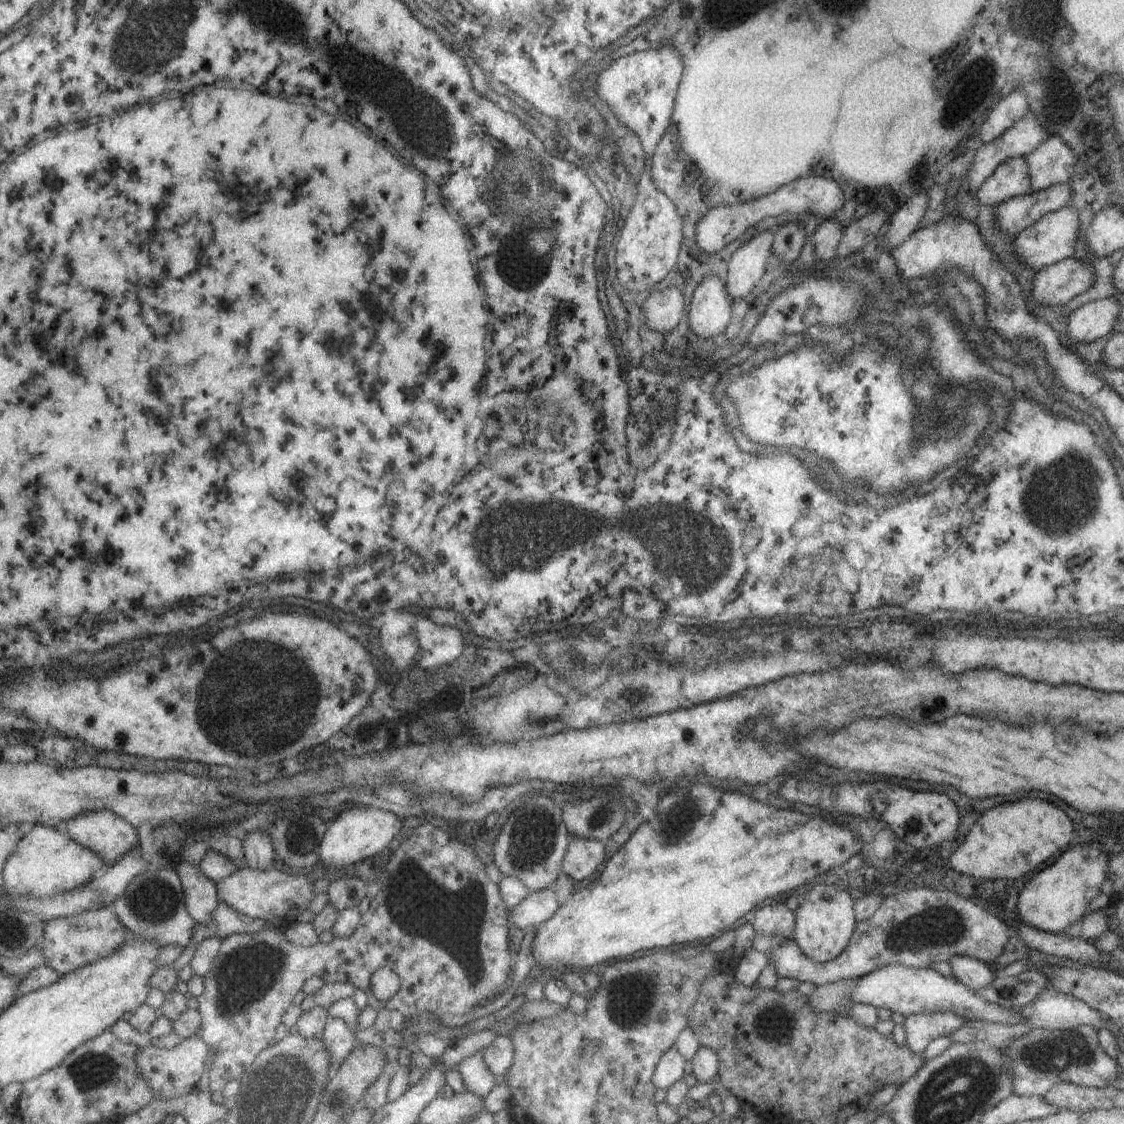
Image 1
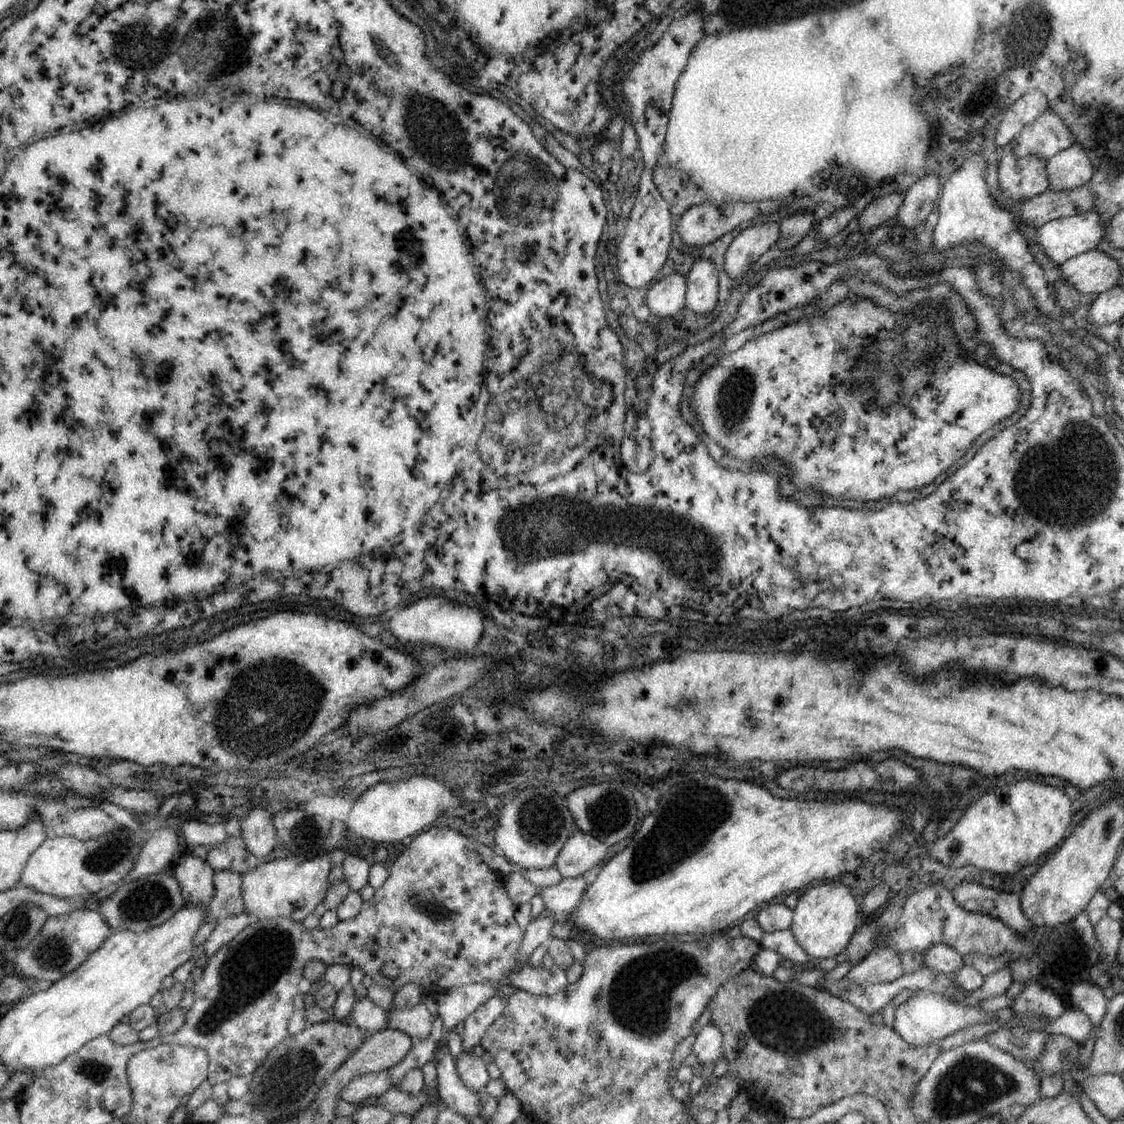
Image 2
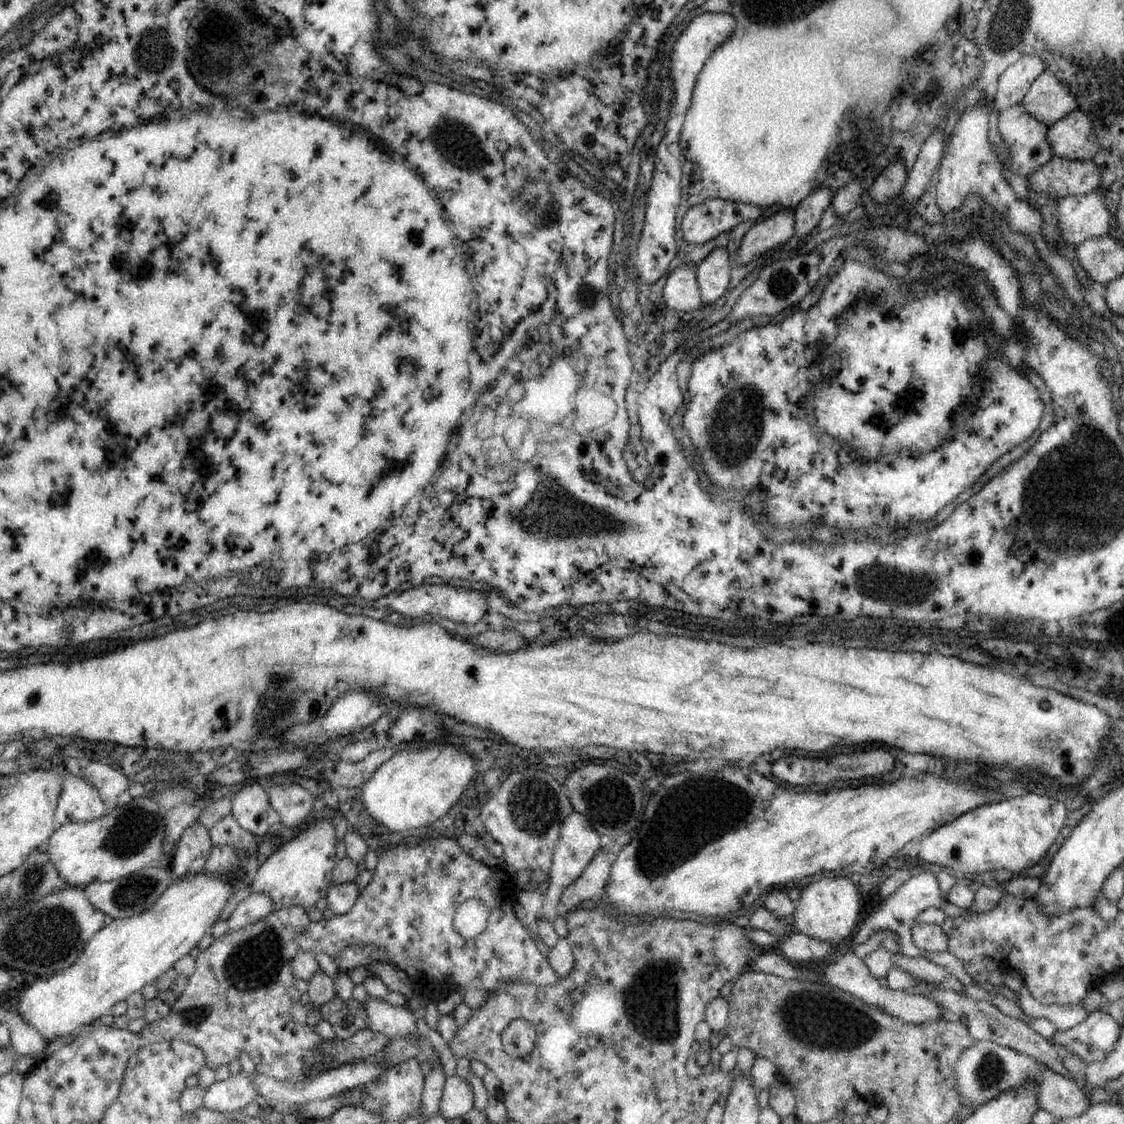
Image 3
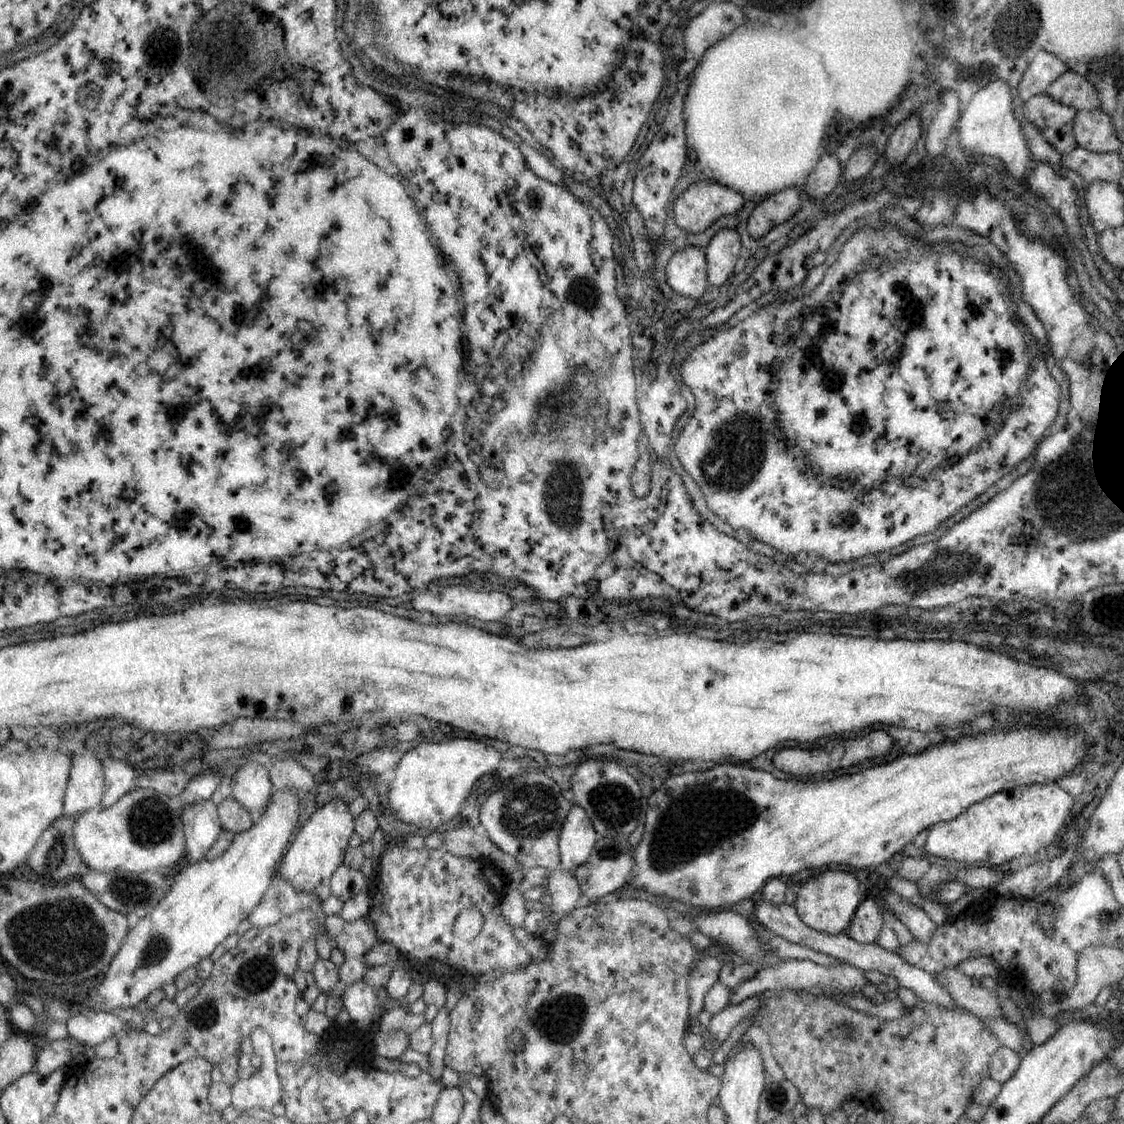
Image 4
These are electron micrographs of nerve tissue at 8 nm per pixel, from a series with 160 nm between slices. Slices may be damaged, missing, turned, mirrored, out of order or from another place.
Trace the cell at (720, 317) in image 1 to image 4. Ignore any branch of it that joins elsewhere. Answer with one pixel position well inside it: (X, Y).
(721, 253)

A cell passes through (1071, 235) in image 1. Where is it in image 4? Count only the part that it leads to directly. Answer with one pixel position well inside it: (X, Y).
(1105, 205)

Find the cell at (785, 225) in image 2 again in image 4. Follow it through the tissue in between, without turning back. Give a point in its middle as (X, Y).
(826, 176)

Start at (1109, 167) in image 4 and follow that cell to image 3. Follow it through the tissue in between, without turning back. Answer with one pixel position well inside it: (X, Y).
(1062, 178)

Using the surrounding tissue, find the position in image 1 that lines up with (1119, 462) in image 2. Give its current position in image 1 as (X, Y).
(1121, 476)

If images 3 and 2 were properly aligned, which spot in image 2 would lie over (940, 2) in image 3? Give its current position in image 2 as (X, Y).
(951, 22)

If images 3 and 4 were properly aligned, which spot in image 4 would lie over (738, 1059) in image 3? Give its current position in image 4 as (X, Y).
(735, 1065)

